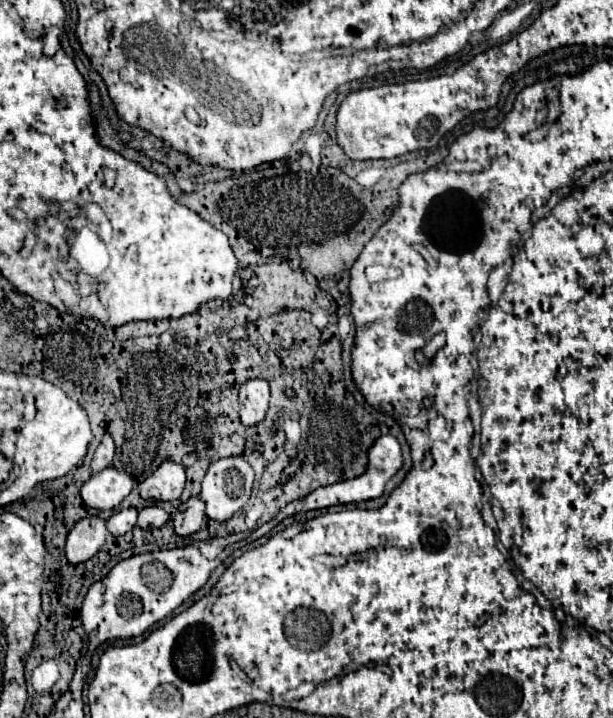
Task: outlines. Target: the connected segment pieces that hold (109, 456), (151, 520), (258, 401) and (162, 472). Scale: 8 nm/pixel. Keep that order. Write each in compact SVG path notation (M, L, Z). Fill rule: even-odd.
M105 433L105 437L103 437L101 445L97 447L95 457L93 457L93 461L91 461L93 473L97 473L97 471L109 467L109 465L113 463L113 455L115 455L115 443L113 443L113 437L111 437L109 433Z
M145 507L139 511L139 527L141 529L153 529L163 527L169 521L169 515L161 507Z
M251 379L239 389L241 403L241 423L255 425L263 421L269 403L269 383L265 379Z
M165 459L145 481L139 483L139 493L143 499L173 501L181 497L185 487L185 467Z

